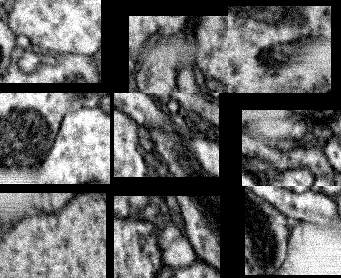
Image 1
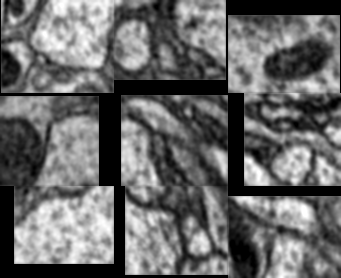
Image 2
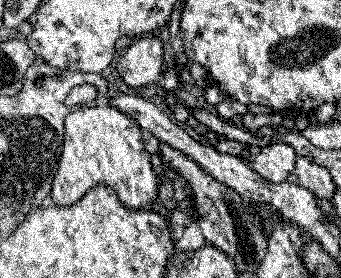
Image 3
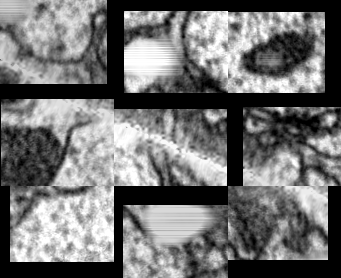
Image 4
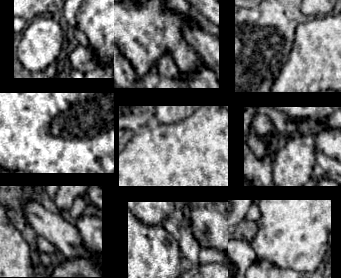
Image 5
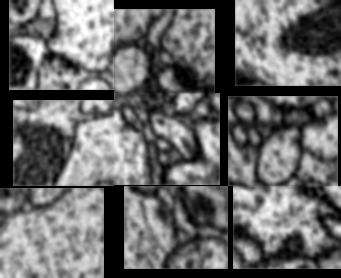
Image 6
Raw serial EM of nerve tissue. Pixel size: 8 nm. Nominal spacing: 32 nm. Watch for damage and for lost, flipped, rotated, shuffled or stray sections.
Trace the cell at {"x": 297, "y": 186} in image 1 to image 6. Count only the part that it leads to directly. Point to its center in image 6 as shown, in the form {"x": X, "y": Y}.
{"x": 278, "y": 159}

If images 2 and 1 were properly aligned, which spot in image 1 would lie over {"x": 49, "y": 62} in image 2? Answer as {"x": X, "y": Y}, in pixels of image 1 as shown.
{"x": 32, "y": 44}

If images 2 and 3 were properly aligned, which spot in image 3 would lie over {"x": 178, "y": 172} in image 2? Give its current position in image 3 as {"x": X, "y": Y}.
{"x": 172, "y": 171}

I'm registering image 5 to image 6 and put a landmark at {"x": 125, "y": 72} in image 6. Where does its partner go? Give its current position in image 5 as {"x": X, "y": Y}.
{"x": 38, "y": 47}

